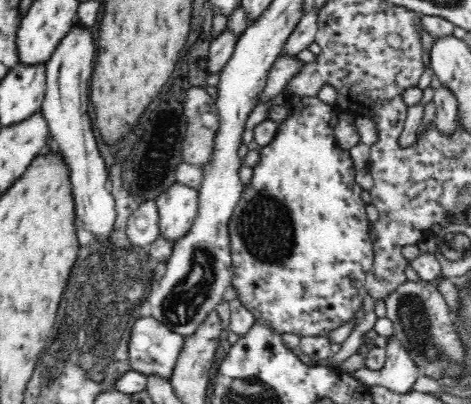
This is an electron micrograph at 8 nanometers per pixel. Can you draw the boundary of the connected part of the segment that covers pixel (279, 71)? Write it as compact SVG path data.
M289 55L288 57L279 57L271 67L269 74L267 76L266 85L263 90L263 95L260 97L259 102L255 104L257 106L259 103L271 102L277 94L285 93L286 86L288 82L302 69L301 66L304 64L299 61L297 57Z

